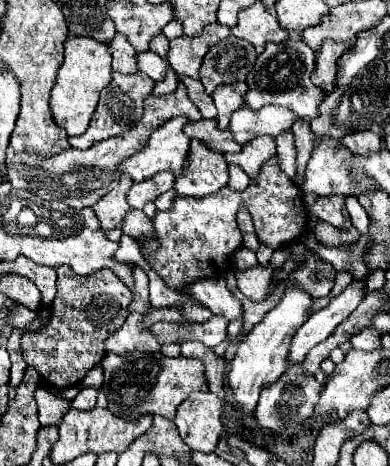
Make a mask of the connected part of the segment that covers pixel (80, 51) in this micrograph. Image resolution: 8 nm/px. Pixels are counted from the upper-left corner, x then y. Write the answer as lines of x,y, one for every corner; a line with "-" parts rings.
69,37
65,41
65,61
59,67
57,83
51,91
51,111
59,127
69,135
87,131
91,115
97,107
99,91
111,81
111,53
105,43
91,37

